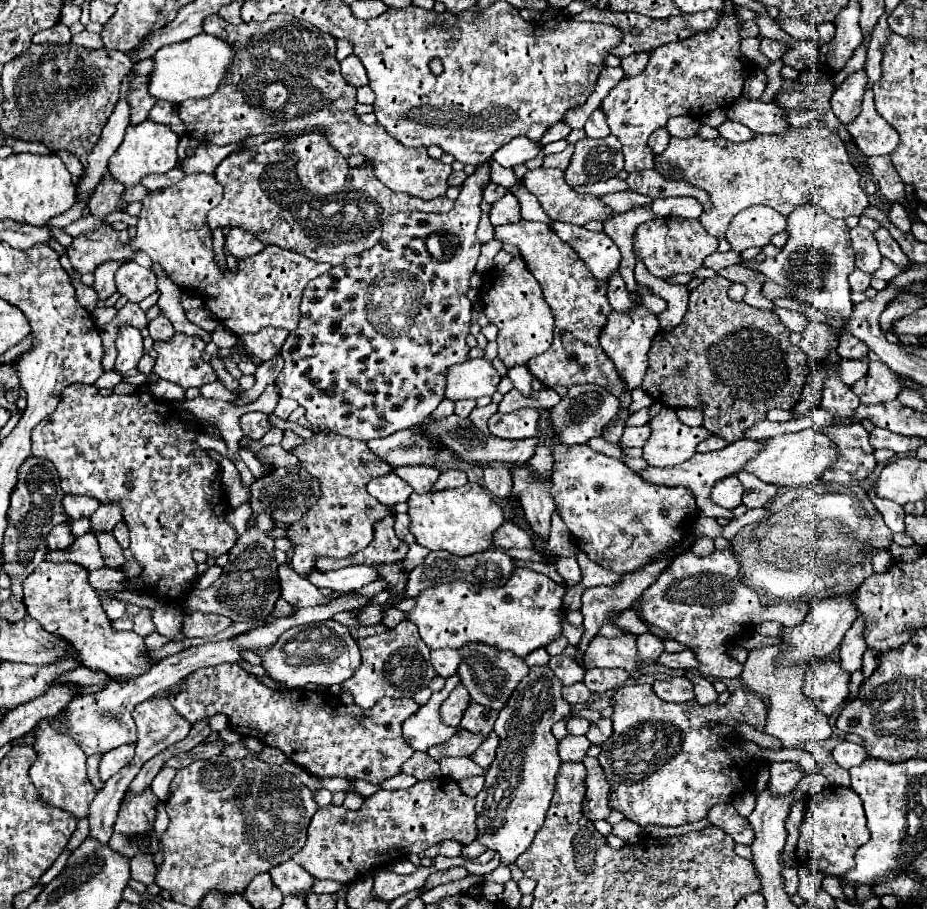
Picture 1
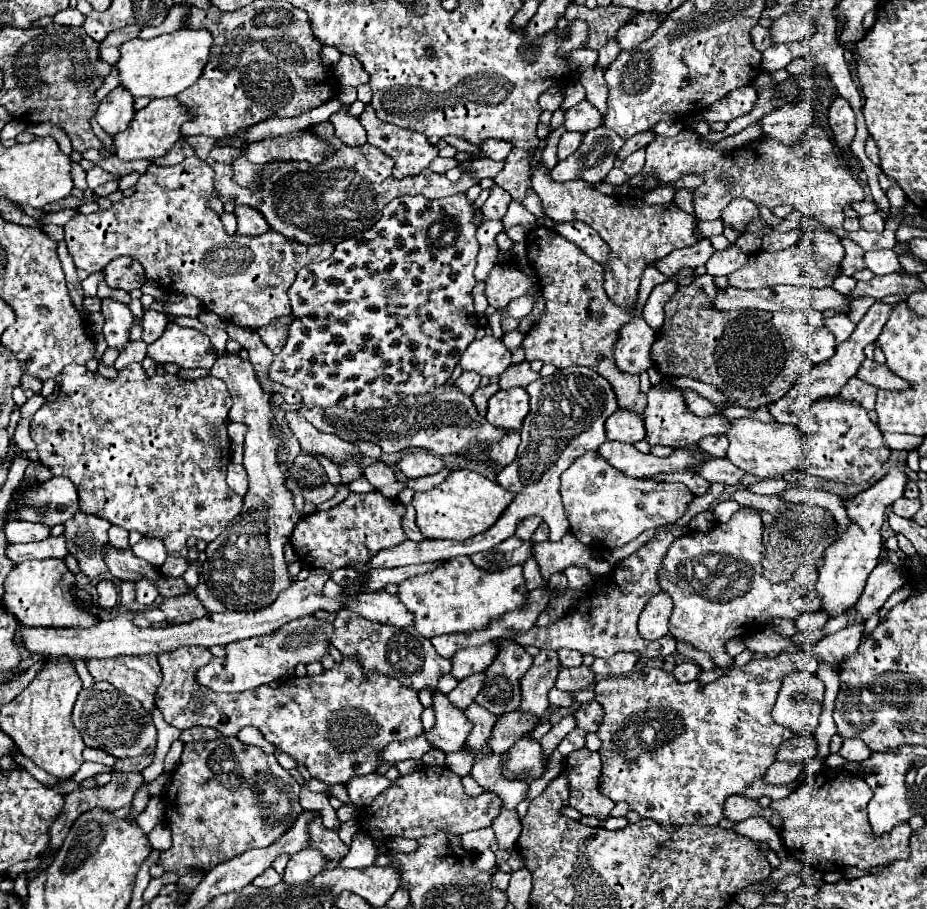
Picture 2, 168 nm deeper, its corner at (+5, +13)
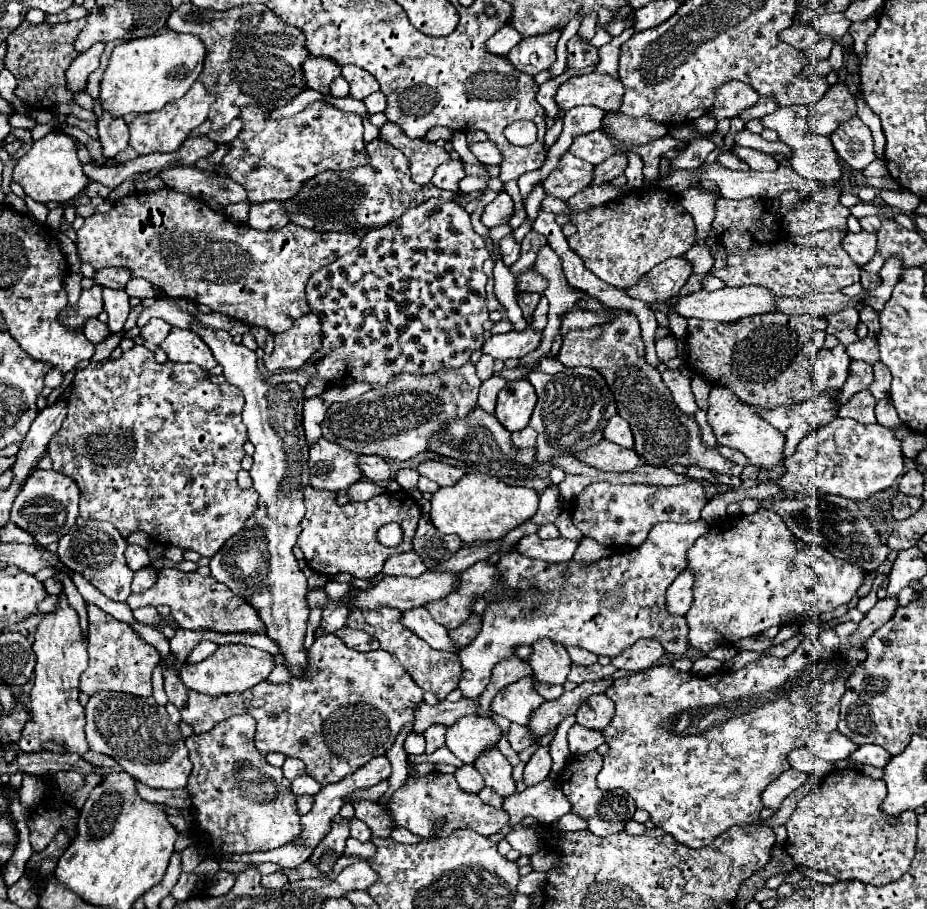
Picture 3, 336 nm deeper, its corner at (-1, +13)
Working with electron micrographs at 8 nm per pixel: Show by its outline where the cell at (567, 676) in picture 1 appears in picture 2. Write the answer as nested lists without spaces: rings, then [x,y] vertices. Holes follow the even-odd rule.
[[[557,650],[557,654],[559,654],[559,662],[561,662],[561,666],[565,666],[565,668],[571,668],[571,666],[581,666],[581,662],[583,662],[583,656],[581,656],[581,652],[575,652],[575,650]]]

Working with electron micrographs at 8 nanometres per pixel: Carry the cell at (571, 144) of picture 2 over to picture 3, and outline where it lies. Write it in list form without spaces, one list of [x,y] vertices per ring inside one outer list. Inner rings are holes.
[[[595,130],[589,134],[577,136],[569,152],[575,154],[577,158],[597,166],[597,164],[605,162],[607,158],[611,158],[617,152],[617,148],[611,144],[611,140],[607,136],[603,136],[603,132]]]

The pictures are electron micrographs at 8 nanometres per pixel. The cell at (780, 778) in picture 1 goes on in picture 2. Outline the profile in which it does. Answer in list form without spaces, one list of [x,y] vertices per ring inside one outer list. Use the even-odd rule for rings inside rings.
[[[793,736],[781,744],[777,750],[777,760],[779,762],[805,762],[811,760],[817,754],[817,746],[809,742],[809,738]]]

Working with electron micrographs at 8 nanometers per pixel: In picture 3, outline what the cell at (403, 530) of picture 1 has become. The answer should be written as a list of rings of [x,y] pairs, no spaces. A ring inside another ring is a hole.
[[[421,516],[419,528],[413,536],[413,552],[417,552],[421,556],[423,564],[429,570],[433,566],[449,560],[461,546],[463,546],[463,542],[459,540],[459,536],[439,534],[437,528],[431,524],[431,520],[427,516]]]

